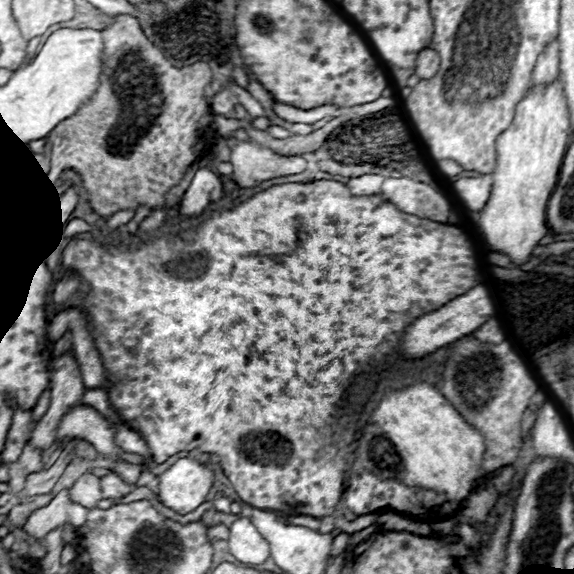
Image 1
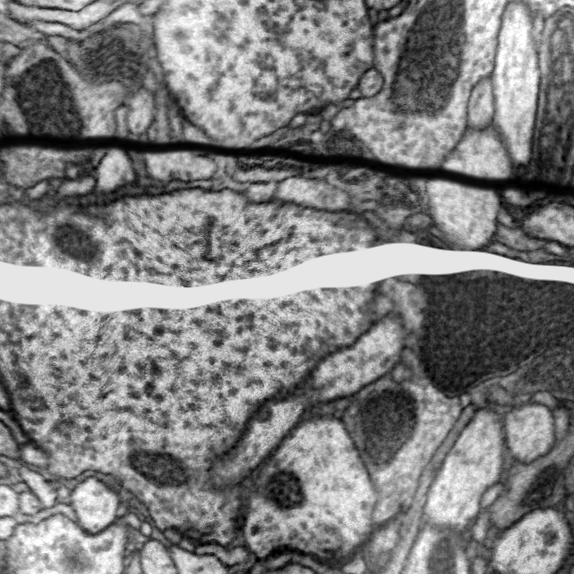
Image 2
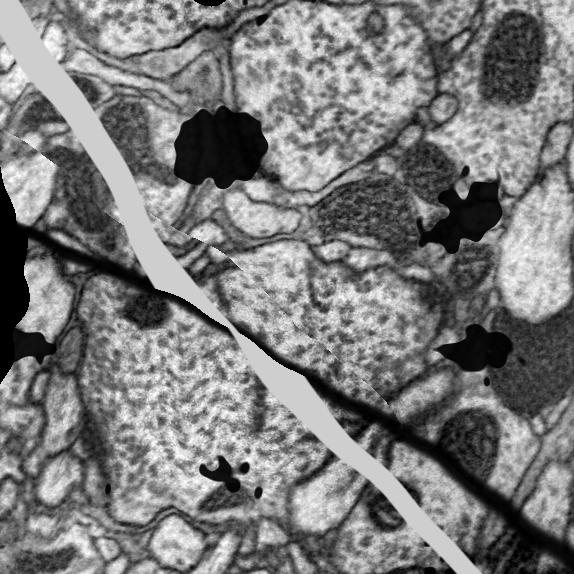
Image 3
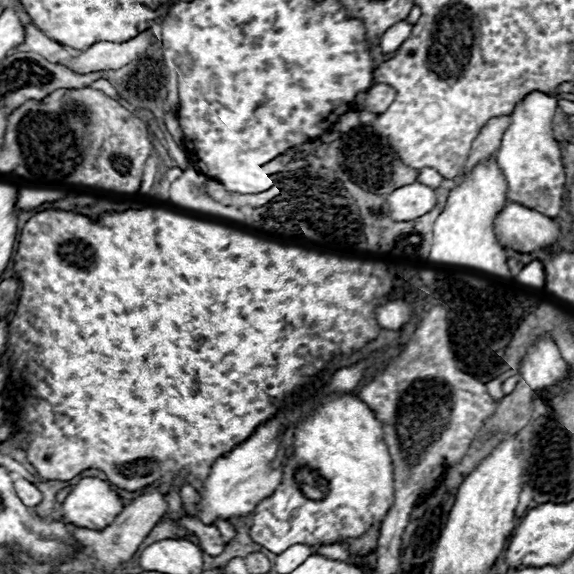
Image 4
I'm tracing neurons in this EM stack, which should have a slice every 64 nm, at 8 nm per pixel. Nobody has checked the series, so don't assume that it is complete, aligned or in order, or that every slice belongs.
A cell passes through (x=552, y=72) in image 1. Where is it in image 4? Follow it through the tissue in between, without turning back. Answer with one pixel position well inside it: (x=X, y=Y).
(x=485, y=147)

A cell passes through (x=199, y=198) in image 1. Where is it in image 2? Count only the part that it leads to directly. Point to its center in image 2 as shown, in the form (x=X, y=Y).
(x=119, y=168)

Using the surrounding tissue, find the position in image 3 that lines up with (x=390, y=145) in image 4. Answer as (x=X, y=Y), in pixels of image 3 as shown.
(x=453, y=159)

